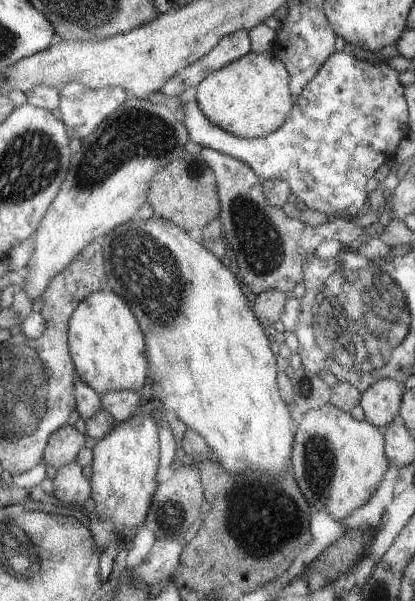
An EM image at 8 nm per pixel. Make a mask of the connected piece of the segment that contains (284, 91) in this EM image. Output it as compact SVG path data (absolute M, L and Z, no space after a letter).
M273 51L247 55L213 71L196 87L196 101L202 113L215 126L235 136L252 139L266 137L285 124L292 111L290 74Z

